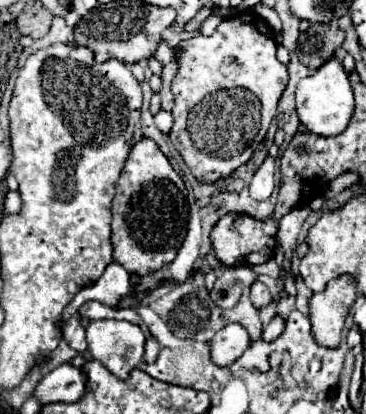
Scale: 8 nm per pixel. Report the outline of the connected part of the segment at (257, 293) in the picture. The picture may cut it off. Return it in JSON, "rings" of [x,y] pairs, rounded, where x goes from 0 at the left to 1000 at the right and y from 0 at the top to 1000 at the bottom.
{"rings":[[[697,679],[686,688],[686,732],[697,737],[697,746],[719,746],[724,737],[735,737],[746,727],[735,698],[713,684],[713,679]]]}

